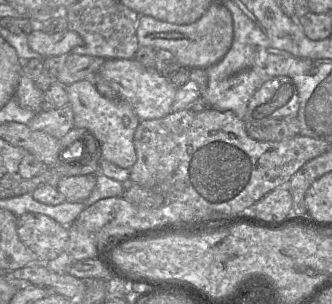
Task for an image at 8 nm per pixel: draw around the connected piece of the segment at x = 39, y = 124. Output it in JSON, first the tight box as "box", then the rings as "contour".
{"box":[26,104,74,139],"contour":[[[69,104],[50,111],[37,113],[26,124],[32,130],[43,131],[58,139],[63,138],[74,127],[74,114]]]}

